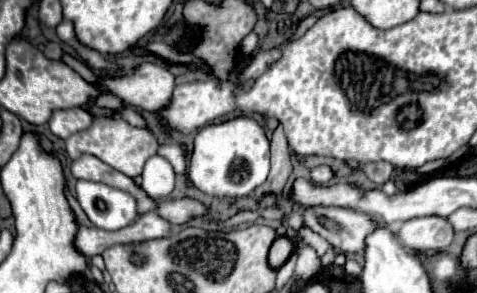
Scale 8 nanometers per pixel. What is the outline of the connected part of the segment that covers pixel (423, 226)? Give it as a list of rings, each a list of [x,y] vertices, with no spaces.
[[[413,218],[397,228],[399,242],[415,252],[443,252],[453,240],[453,226],[447,218]]]

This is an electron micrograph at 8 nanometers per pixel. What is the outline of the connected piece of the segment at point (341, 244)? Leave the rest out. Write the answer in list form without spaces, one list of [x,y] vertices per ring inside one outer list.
[[[305,208],[305,224],[323,236],[337,252],[363,254],[365,234],[373,230],[373,218],[349,208]]]

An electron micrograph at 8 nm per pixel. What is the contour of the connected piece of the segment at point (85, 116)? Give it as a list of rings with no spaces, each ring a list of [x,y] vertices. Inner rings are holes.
[[[69,108],[53,112],[49,120],[49,128],[59,138],[69,138],[75,132],[87,130],[93,124],[93,114],[85,108]]]

